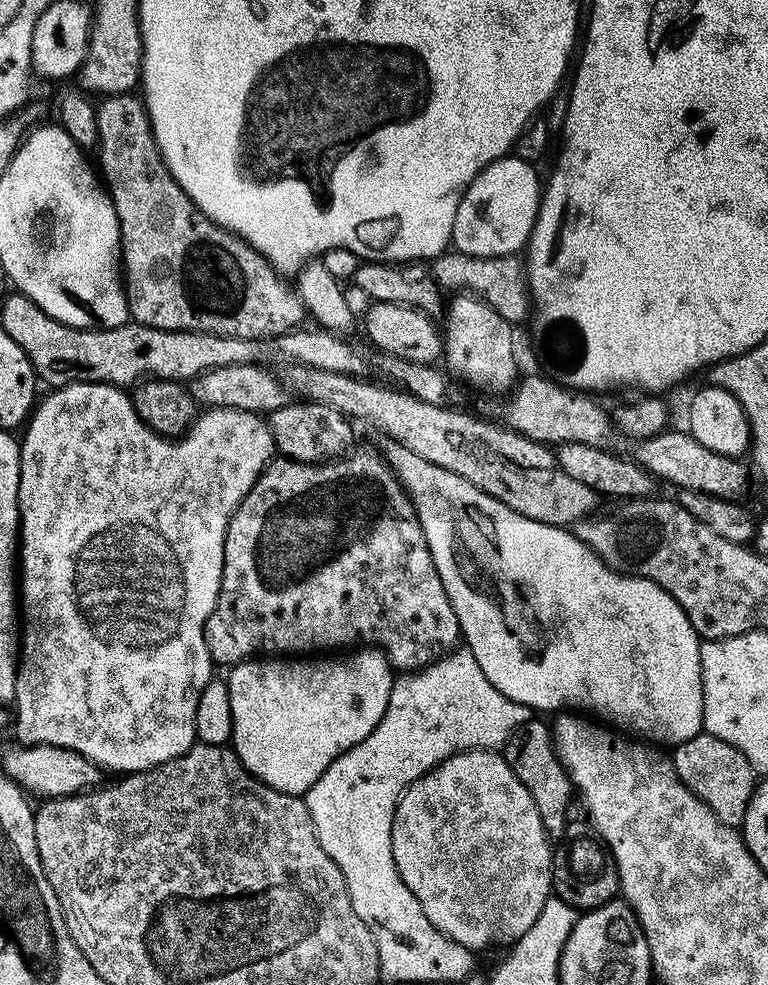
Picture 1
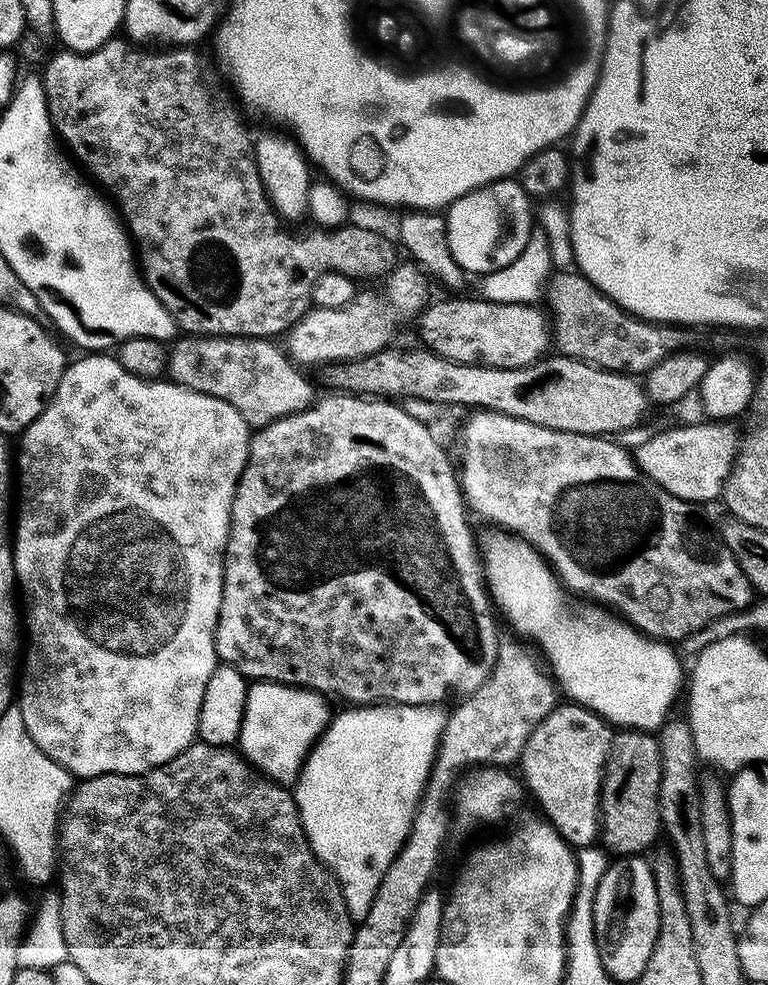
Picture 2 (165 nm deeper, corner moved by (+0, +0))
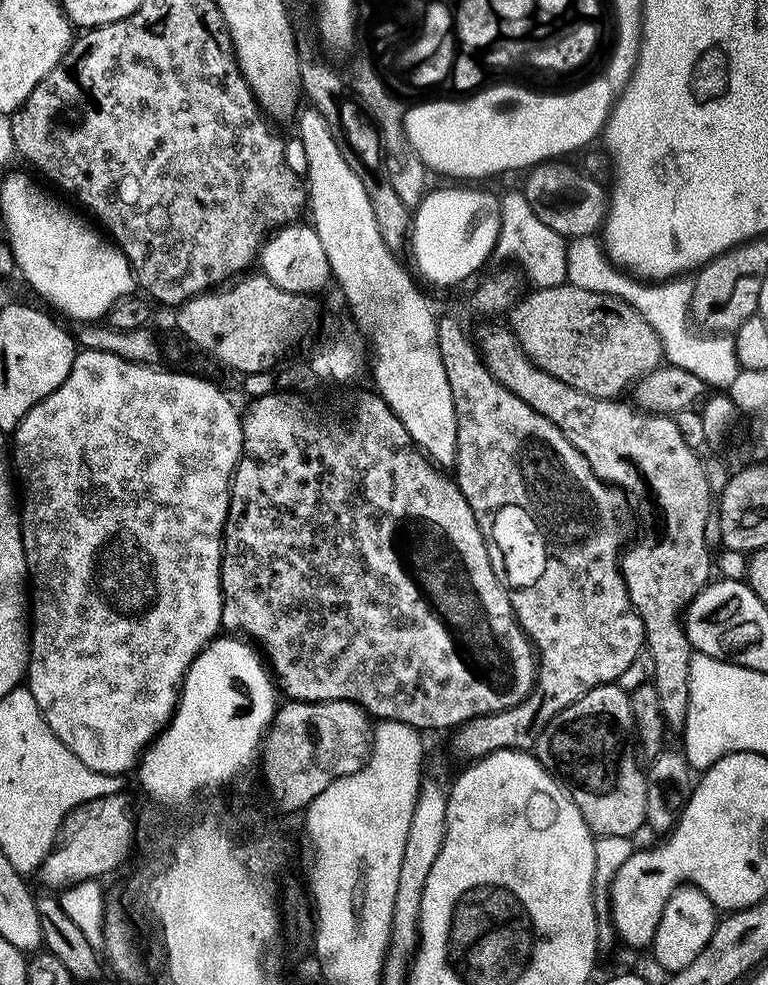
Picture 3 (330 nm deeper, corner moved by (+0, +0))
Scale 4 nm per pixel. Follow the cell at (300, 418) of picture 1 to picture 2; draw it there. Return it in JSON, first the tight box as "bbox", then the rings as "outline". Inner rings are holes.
{"bbox":[167,334,313,430],"outline":[[[184,334],[167,349],[167,379],[234,406],[252,430],[313,407],[312,384],[299,371],[281,345],[259,336]]]}

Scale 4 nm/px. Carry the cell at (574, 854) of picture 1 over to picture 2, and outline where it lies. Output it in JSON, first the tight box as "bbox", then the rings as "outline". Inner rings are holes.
{"bbox":[599,729,662,857],"outline":[[[621,729],[613,735],[600,777],[599,843],[613,857],[639,857],[661,835],[659,782],[662,778],[657,737],[636,729]]]}

